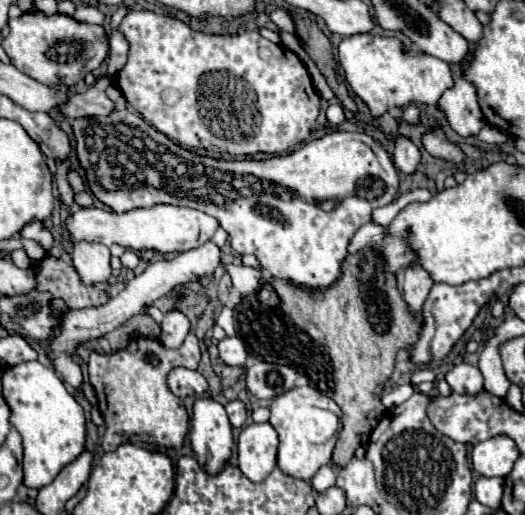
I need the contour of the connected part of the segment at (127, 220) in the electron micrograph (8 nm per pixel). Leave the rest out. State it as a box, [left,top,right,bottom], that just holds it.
[66,204,218,254]

